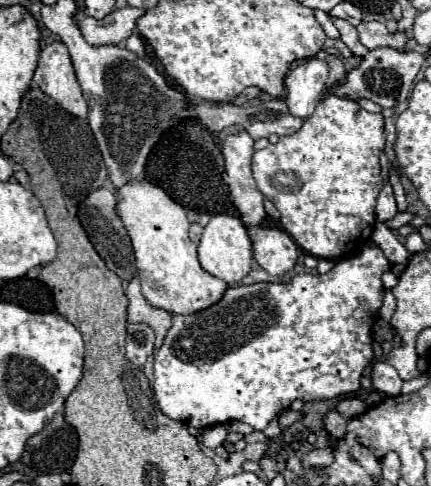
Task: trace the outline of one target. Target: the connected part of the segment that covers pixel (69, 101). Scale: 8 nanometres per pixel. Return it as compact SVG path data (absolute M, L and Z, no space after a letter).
M62 41L50 43L42 49L38 69L34 73L34 83L74 117L86 117L88 105L80 93L68 47Z

